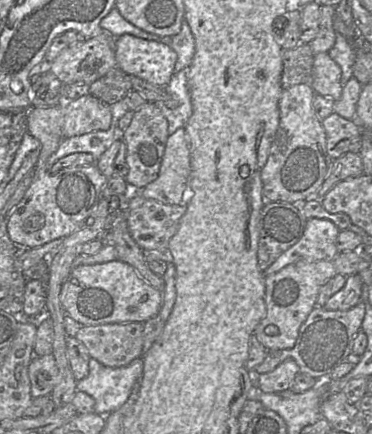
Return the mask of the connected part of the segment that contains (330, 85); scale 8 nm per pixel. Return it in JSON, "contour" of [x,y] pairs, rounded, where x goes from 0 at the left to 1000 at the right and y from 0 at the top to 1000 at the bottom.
{"contour":[[[882,122],[844,127],[836,200],[849,217],[898,233],[919,217],[917,157]]]}

